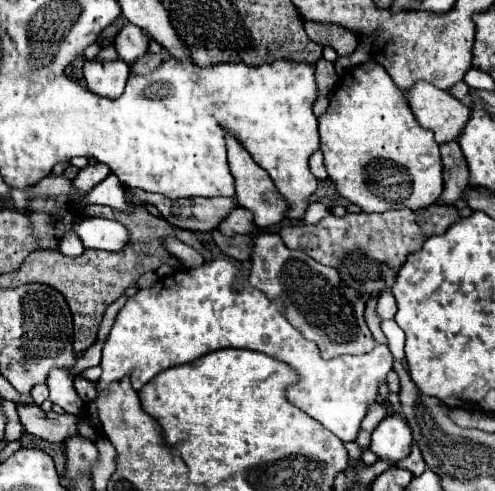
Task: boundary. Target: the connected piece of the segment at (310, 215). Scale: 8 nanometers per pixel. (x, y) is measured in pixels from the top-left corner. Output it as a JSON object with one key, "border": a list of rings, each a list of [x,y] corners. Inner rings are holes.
{"border":[[[315,202],[315,204],[311,204],[311,206],[307,208],[307,212],[305,212],[305,216],[303,216],[303,222],[305,222],[305,224],[317,224],[319,220],[323,220],[323,218],[329,216],[329,214],[331,214],[331,210],[329,210],[325,204]]]}

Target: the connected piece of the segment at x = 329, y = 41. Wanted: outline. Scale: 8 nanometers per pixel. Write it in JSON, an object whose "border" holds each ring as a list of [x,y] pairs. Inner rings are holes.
{"border":[[[305,22],[305,32],[317,44],[331,46],[339,56],[351,56],[359,44],[359,38],[355,32],[341,26],[333,26],[333,24]]]}

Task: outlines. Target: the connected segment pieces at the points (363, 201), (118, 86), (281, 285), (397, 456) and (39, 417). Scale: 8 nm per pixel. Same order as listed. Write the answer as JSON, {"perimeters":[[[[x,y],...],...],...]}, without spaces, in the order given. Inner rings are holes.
{"perimeters":[[[[367,60],[351,68],[339,88],[349,90],[337,90],[327,112],[319,118],[319,150],[325,156],[325,168],[337,192],[357,204],[363,212],[387,212],[393,208],[415,210],[435,204],[443,190],[439,144],[433,140],[431,130],[419,126],[405,92],[395,86],[385,68],[375,60]]],[[[121,58],[107,62],[91,60],[85,62],[83,76],[91,92],[107,98],[119,98],[129,78],[129,64],[123,62]]],[[[263,232],[253,238],[249,284],[271,300],[279,298],[289,322],[297,326],[307,340],[319,346],[325,360],[341,354],[367,354],[377,346],[363,318],[363,296],[359,296],[355,288],[351,290],[351,286],[343,284],[335,268],[319,264],[303,250],[287,248],[279,234]]],[[[401,414],[385,416],[371,436],[371,450],[379,458],[387,458],[391,462],[399,462],[411,452],[411,428]]],[[[19,404],[17,406],[19,420],[25,428],[25,432],[61,444],[67,436],[77,432],[77,416],[73,414],[55,414],[55,412],[43,412],[37,404]]]]}

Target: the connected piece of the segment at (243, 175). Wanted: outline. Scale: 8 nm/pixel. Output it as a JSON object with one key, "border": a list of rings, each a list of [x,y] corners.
{"border":[[[227,134],[227,154],[229,154],[229,166],[231,166],[231,174],[235,178],[235,200],[241,208],[249,210],[253,214],[253,224],[257,228],[269,228],[279,224],[285,218],[285,210],[287,210],[287,202],[283,200],[283,196],[273,188],[275,184],[271,182],[269,174],[261,170],[261,166],[257,166],[253,162],[253,158],[243,150],[243,146]]]}

